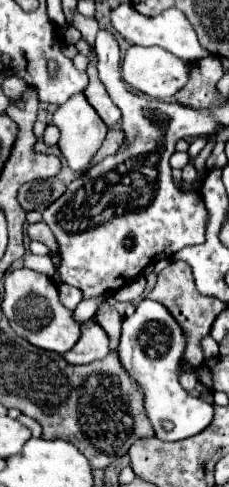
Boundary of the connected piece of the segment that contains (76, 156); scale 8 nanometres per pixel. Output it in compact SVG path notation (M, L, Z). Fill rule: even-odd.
M76 94L66 104L58 106L56 112L52 114L52 124L58 126L58 130L60 130L58 148L60 148L62 156L66 158L68 166L74 172L84 172L86 168L90 168L90 162L92 162L94 154L98 152L98 148L100 148L100 144L102 144L108 128L100 120L100 116L96 114L96 110L88 104L88 100L84 98L84 94Z

